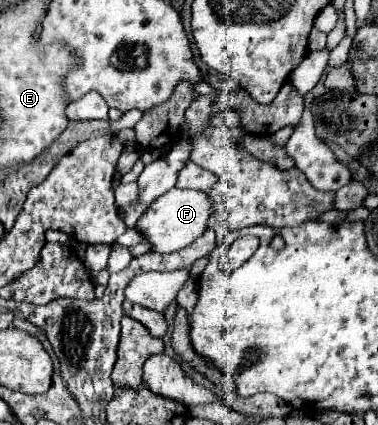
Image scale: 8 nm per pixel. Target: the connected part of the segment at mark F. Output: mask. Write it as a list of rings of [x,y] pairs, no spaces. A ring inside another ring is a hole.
[[[173,187],[147,207],[143,217],[137,221],[137,229],[147,235],[149,243],[153,245],[153,251],[173,253],[177,249],[191,245],[199,235],[203,235],[211,213],[213,213],[213,201],[207,193]]]

